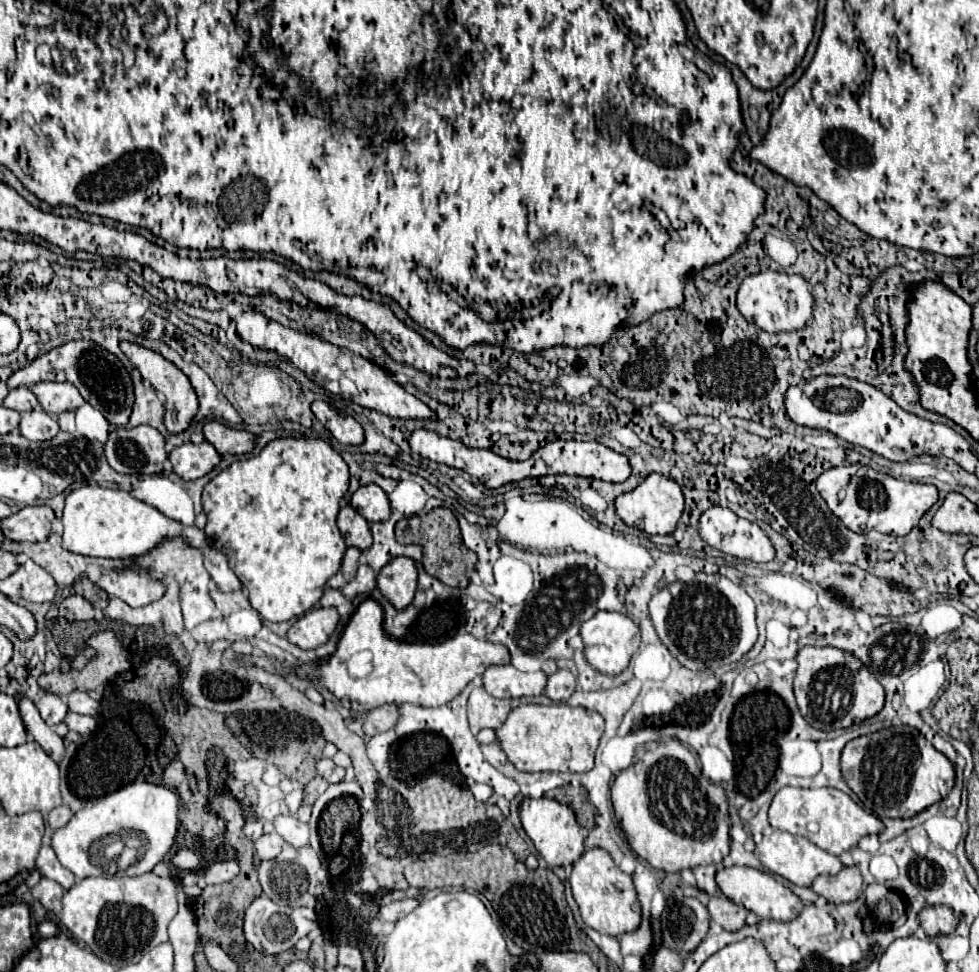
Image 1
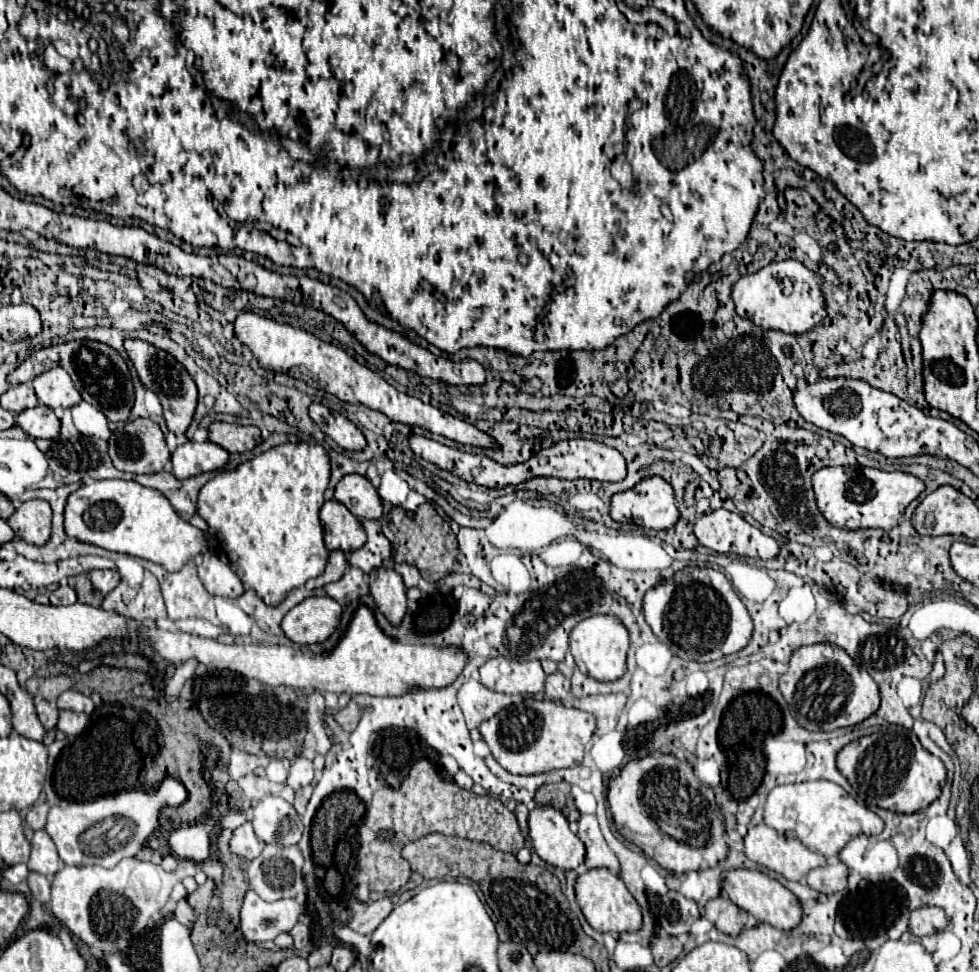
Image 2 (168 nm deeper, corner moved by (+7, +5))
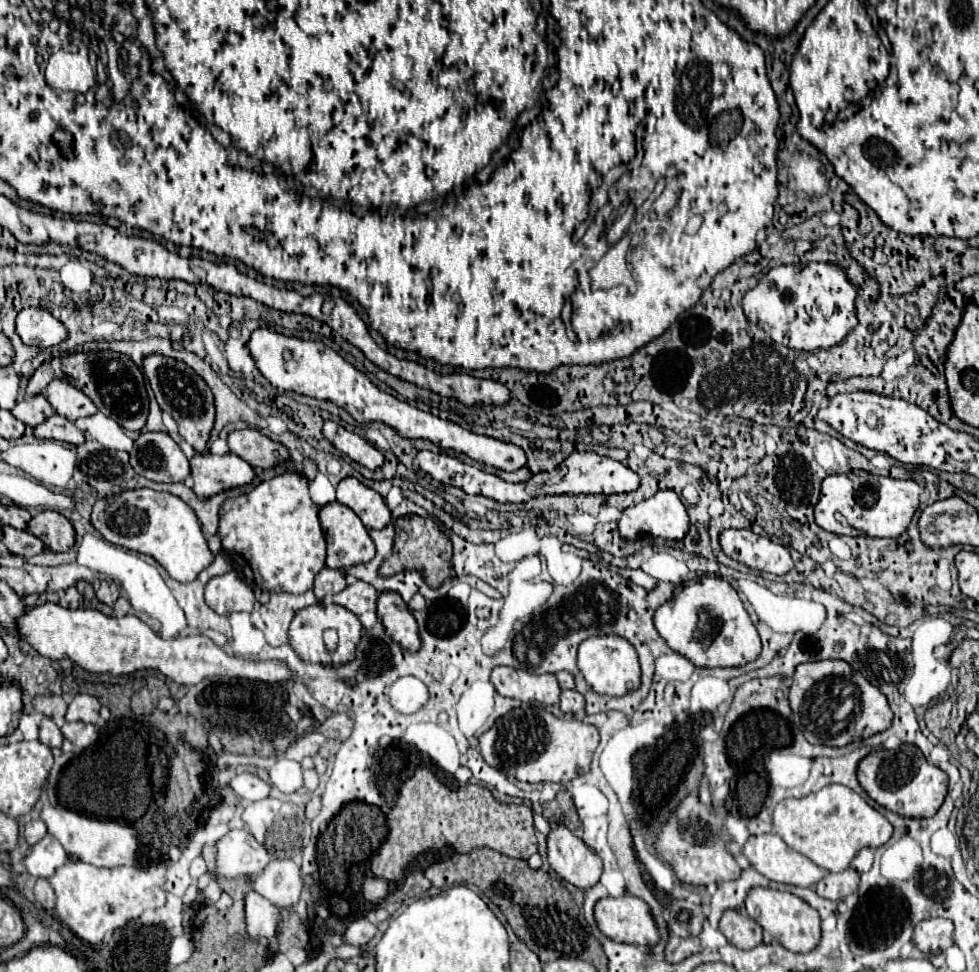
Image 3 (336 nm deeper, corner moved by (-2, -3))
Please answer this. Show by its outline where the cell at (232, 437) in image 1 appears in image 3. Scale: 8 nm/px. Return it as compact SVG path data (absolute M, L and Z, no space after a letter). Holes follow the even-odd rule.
M243 429L229 433L231 453L239 455L253 467L271 469L275 465L283 465L289 459L289 449L281 443L271 441L257 429Z

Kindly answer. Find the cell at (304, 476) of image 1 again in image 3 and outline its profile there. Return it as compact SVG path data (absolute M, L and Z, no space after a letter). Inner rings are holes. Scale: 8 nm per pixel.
M285 473L263 481L247 495L239 495L223 503L219 513L219 539L223 543L223 551L231 557L241 557L249 563L255 587L267 589L269 593L305 593L313 589L315 575L325 567L325 537L319 525L319 509L321 507L315 505L309 497L307 479L303 479L301 475Z

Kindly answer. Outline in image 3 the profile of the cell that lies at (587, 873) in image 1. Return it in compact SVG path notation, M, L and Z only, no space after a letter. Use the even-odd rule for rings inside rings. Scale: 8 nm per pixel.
M633 895L601 899L595 905L595 919L603 935L613 941L641 947L659 943L659 931L649 905Z

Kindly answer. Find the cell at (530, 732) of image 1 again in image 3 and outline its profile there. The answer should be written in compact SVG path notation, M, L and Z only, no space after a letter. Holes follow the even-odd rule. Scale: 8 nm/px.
M517 707L499 717L495 725L479 735L479 753L493 769L527 783L567 783L589 771L599 733L593 725L577 719L559 719L543 707Z

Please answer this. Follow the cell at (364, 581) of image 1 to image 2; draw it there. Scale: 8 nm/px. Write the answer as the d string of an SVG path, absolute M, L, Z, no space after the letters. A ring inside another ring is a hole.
M350 567L342 579L328 583L324 589L340 605L346 605L350 601L358 601L360 597L364 597L368 593L368 581L366 581L366 575L362 573L362 569Z

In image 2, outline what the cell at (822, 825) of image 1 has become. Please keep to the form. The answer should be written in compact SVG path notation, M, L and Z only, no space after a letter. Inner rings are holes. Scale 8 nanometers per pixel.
M806 781L794 785L778 785L768 793L764 807L764 823L782 835L796 837L812 851L824 857L838 855L838 851L856 835L878 835L884 821L861 800L850 797L840 785L832 781Z

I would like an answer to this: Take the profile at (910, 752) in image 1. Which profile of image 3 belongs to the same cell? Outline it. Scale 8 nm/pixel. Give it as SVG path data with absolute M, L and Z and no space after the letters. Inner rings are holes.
M901 745L895 751L881 749L869 753L859 763L857 777L873 801L907 819L933 817L947 795L947 773L937 765L927 763L925 755L913 745Z

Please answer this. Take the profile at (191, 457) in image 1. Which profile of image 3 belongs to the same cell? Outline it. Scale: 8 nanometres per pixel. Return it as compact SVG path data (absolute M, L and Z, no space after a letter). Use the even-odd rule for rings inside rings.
M197 453L191 459L191 477L195 481L193 491L201 501L205 501L221 491L249 485L255 479L255 471L235 453L227 453L223 457Z

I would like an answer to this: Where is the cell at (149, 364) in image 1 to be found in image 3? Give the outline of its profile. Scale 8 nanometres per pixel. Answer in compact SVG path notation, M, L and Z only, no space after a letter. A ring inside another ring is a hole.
M149 355L145 357L145 373L149 377L151 389L157 397L157 403L163 411L167 411L179 425L179 435L197 451L207 451L207 441L215 423L215 405L213 405L213 393L209 385L185 363L165 357L165 355Z

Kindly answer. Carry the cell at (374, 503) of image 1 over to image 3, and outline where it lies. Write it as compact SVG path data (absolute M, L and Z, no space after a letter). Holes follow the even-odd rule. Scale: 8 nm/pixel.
M345 477L339 481L337 501L351 507L367 529L385 529L391 521L391 511L387 509L383 497L355 477Z

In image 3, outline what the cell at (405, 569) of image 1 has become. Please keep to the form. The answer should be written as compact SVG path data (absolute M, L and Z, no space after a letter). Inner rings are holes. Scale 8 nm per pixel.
M391 591L379 595L377 601L377 617L381 619L385 633L403 649L419 651L421 637L417 631L417 621L407 609L405 601Z

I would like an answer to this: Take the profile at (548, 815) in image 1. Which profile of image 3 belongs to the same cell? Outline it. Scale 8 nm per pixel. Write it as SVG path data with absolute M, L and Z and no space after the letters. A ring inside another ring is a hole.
M565 825L555 827L547 835L547 855L555 873L567 883L579 889L589 889L599 883L603 873L601 859Z

